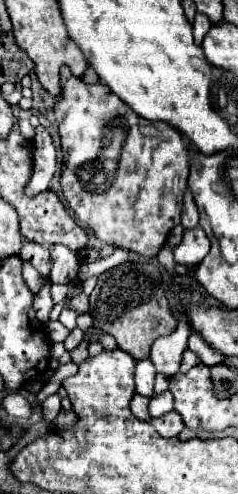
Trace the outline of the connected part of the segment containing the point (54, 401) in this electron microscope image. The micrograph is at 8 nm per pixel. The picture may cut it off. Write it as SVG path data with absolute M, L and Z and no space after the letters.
M53 394L53 396L49 396L43 402L43 414L45 414L47 420L55 420L59 410L61 410L61 398L59 398L59 394Z

